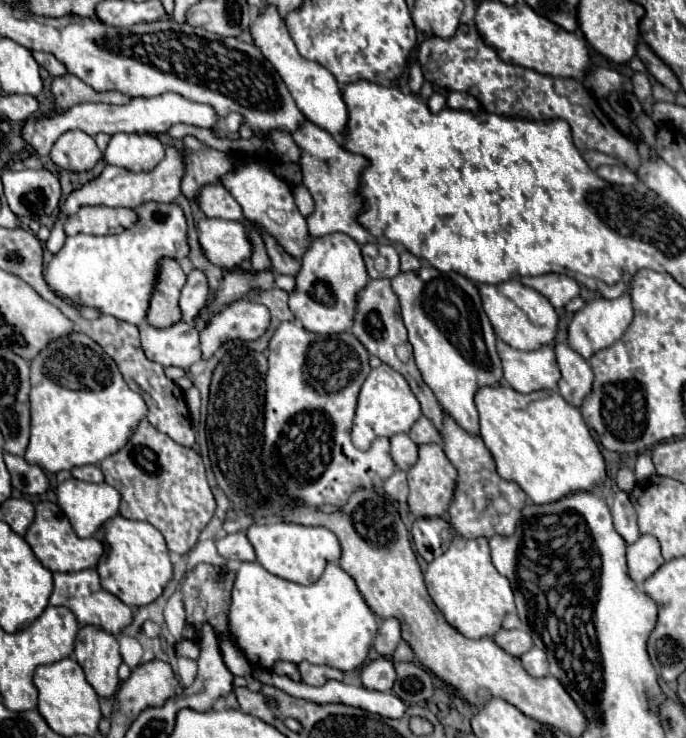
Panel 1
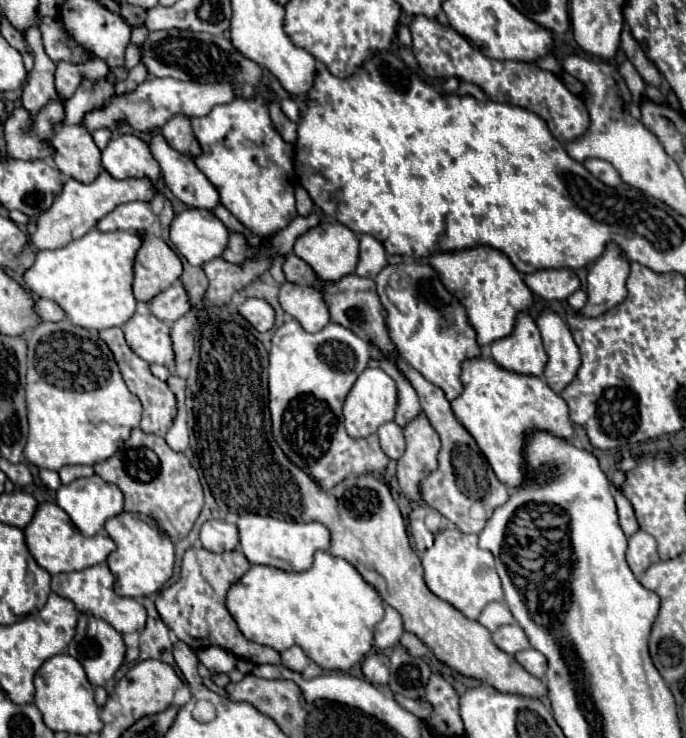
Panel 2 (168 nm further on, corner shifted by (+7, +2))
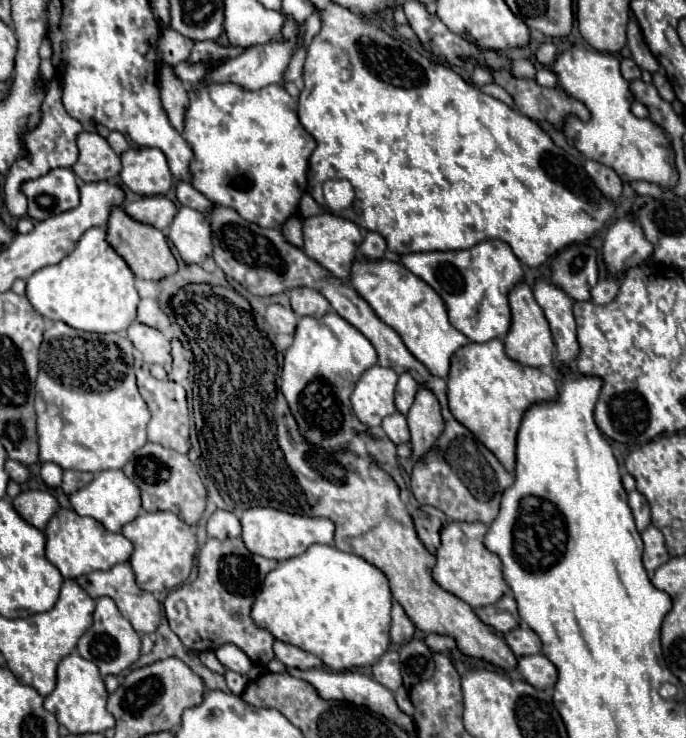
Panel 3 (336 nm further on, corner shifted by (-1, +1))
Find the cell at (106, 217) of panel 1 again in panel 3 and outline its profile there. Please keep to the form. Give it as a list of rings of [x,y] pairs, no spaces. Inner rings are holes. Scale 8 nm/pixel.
[[[146,196],[134,202],[128,202],[124,206],[124,210],[128,210],[130,218],[136,218],[138,222],[156,226],[158,230],[166,230],[174,218],[174,214],[178,212],[174,202],[168,200],[166,196]]]

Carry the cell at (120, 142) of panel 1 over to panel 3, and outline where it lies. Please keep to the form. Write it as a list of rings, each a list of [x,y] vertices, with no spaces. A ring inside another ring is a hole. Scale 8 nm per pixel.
[[[130,148],[120,154],[122,184],[136,194],[166,194],[172,186],[168,160],[158,148]]]

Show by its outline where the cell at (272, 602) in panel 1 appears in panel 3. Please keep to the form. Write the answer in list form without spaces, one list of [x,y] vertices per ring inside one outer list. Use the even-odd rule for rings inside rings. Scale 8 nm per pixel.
[[[314,544],[302,556],[284,560],[268,572],[250,618],[276,640],[316,654],[338,672],[372,666],[380,660],[390,644],[390,610],[390,584],[376,566],[334,546]]]

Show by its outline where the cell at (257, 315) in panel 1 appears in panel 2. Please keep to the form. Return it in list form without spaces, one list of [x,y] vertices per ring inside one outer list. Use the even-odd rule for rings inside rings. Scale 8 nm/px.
[[[248,299],[238,307],[238,313],[248,319],[258,331],[270,331],[274,327],[276,313],[264,299]]]

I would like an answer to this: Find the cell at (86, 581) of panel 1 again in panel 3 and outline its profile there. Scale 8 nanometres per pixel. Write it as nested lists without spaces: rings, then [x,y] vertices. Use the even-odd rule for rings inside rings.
[[[122,562],[122,564],[116,564],[112,566],[110,570],[102,570],[102,572],[90,572],[90,574],[84,574],[84,576],[78,576],[74,578],[80,588],[84,588],[84,592],[92,598],[92,600],[98,600],[102,596],[108,596],[116,602],[120,614],[134,626],[134,630],[138,634],[152,634],[156,628],[158,628],[158,622],[160,622],[160,602],[150,594],[150,592],[144,592],[136,586],[134,582],[134,572],[130,568],[128,562]]]

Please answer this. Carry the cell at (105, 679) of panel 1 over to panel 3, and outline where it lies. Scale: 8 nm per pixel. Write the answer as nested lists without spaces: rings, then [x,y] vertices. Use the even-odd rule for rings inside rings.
[[[98,598],[94,610],[94,624],[80,636],[78,654],[90,662],[94,662],[102,676],[118,676],[126,668],[130,668],[140,656],[140,636],[134,632],[132,624],[118,612],[112,598]]]

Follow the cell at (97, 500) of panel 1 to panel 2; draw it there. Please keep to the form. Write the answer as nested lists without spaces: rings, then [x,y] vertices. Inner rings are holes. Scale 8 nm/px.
[[[92,475],[92,477],[86,477],[86,479],[76,479],[70,485],[62,485],[58,489],[56,501],[70,515],[72,523],[84,535],[102,533],[104,531],[104,523],[110,517],[116,517],[116,515],[120,515],[124,511],[124,495],[122,495],[122,491],[114,483],[108,483],[102,477],[98,477],[98,475]]]

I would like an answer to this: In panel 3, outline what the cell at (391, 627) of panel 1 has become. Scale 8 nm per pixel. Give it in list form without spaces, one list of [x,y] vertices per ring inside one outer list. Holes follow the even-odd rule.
[[[394,602],[392,604],[392,626],[390,626],[390,640],[394,644],[404,644],[408,640],[412,640],[414,636],[414,624],[412,620],[406,616],[404,608]]]

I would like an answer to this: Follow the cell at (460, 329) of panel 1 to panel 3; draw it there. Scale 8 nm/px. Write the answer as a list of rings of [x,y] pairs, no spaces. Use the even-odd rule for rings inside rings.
[[[356,260],[350,276],[356,292],[374,308],[376,316],[386,322],[390,328],[398,332],[406,348],[438,378],[448,378],[450,360],[456,350],[466,346],[470,340],[458,332],[450,320],[444,300],[432,286],[428,286],[422,278],[414,276],[404,264],[396,264],[390,260],[368,262]]]

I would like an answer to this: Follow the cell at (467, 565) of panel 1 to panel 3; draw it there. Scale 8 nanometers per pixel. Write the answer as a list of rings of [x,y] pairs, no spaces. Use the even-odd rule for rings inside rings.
[[[450,522],[442,528],[442,544],[436,550],[436,566],[434,580],[446,590],[470,604],[472,608],[496,604],[506,592],[508,584],[504,582],[502,562],[484,546],[486,526],[482,522],[466,524],[466,522]]]

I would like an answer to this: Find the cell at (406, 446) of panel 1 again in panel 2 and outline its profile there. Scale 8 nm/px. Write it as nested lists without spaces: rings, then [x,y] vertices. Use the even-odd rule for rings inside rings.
[[[394,421],[380,425],[378,429],[378,439],[380,439],[380,447],[384,449],[384,453],[390,459],[398,459],[404,453],[404,435],[402,435],[402,427],[398,427]]]

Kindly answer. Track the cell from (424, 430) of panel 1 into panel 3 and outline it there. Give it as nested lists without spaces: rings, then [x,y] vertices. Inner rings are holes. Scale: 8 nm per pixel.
[[[400,374],[398,386],[396,386],[396,408],[400,414],[404,416],[408,414],[412,402],[416,400],[416,390],[418,390],[416,380],[410,374]]]

